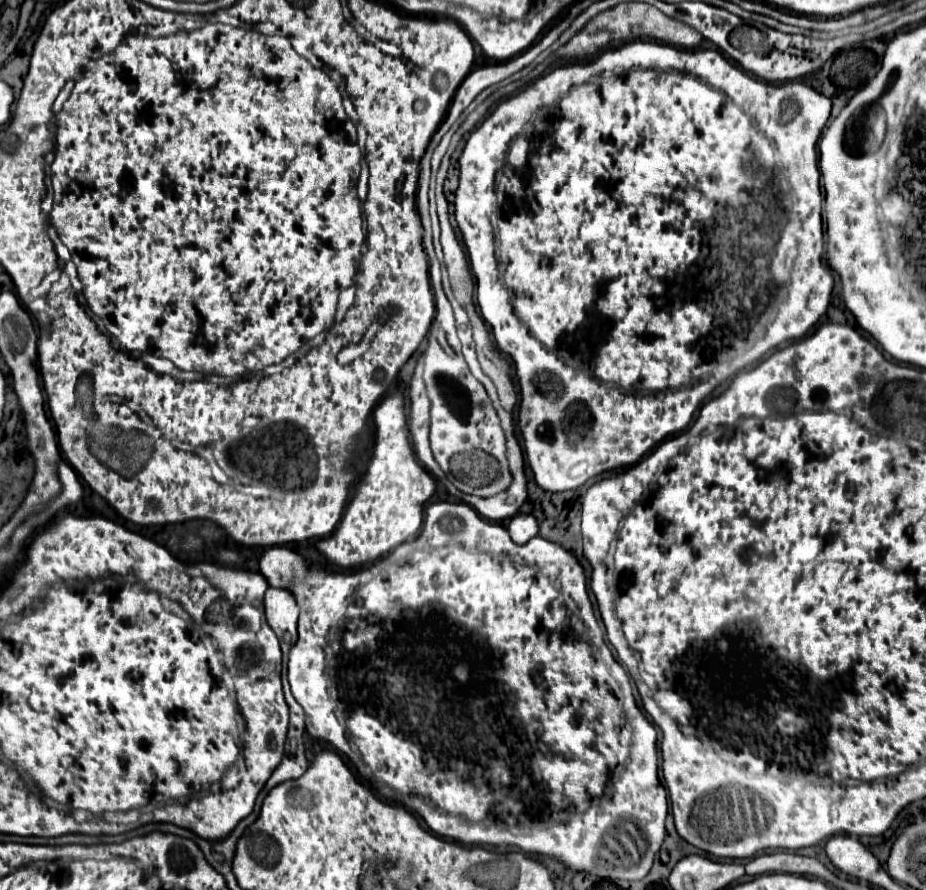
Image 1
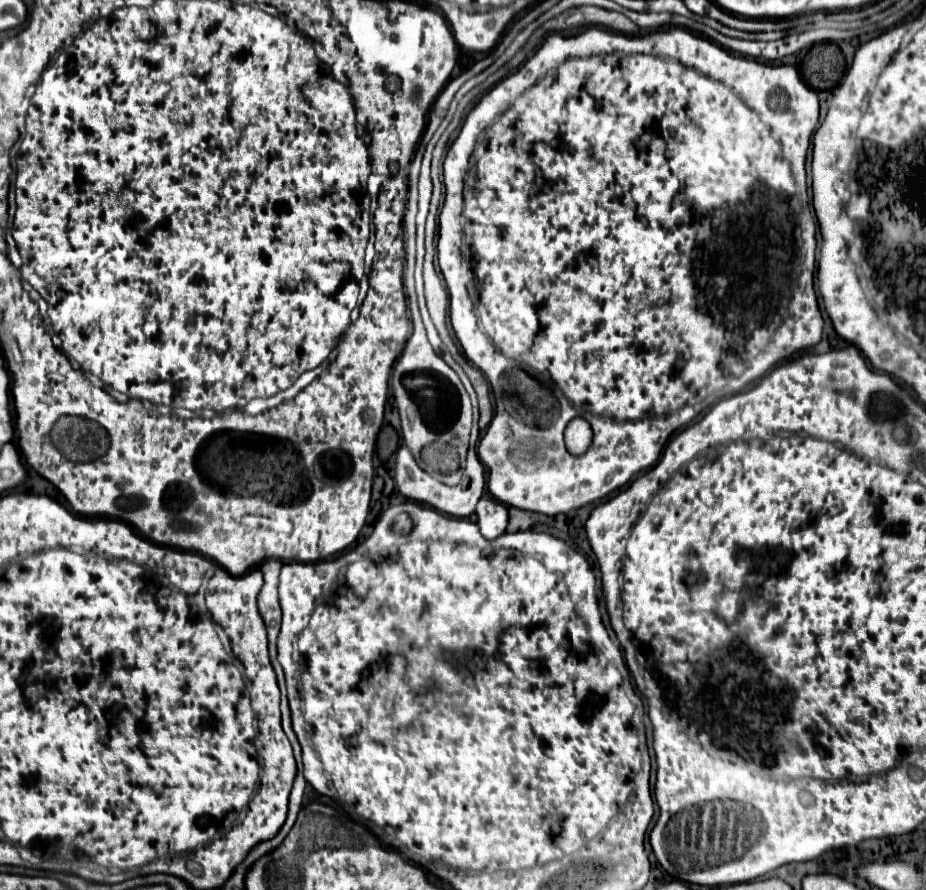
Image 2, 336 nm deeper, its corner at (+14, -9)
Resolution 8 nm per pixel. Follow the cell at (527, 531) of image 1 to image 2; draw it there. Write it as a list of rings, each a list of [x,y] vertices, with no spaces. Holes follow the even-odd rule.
[[[480,499],[478,507],[476,507],[476,517],[478,517],[480,531],[488,541],[498,539],[500,535],[506,533],[508,509],[504,503],[500,503],[496,499]]]

